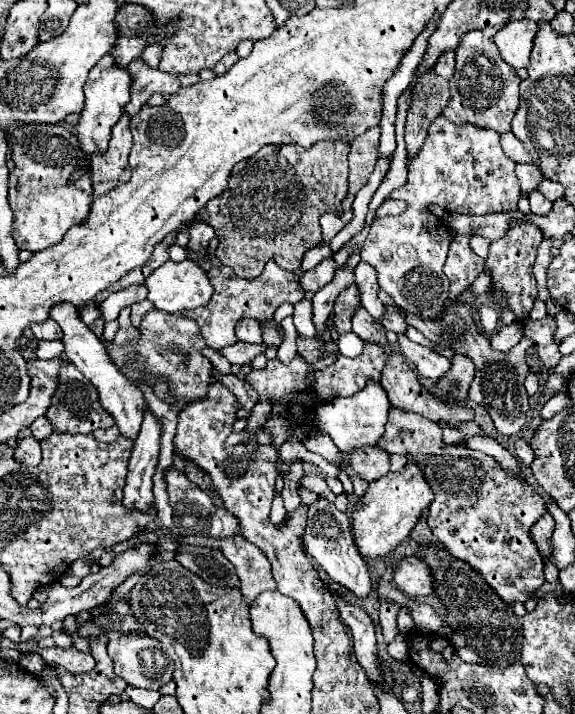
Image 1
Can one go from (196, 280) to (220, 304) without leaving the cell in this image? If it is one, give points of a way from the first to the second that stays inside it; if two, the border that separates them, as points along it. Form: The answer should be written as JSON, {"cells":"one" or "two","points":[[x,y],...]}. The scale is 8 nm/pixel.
{"cells":"two","points":[[183,314],[185,311],[205,306],[212,299],[214,287],[210,284],[207,272]]}

